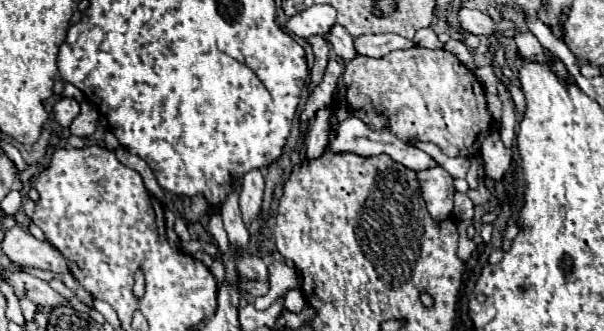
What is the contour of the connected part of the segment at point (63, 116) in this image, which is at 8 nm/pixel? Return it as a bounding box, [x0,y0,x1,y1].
[53,98,79,126]

